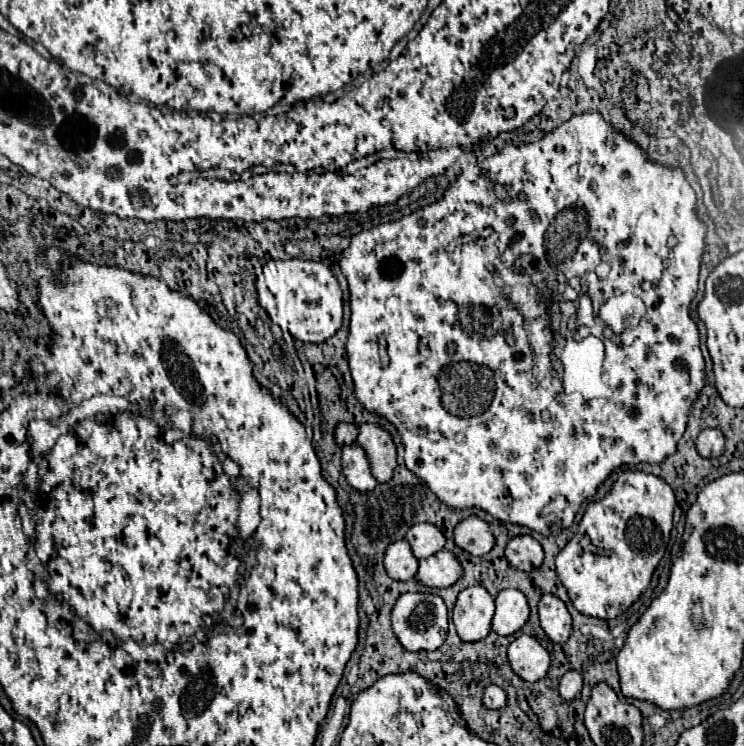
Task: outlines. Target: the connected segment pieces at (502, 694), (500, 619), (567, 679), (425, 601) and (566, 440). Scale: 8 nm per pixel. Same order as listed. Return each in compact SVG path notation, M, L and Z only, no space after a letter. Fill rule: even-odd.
M488 685L486 687L486 693L484 693L484 705L491 710L500 710L506 707L508 703L508 697L506 697L506 691L500 689L498 685Z
M504 589L494 599L496 613L492 617L492 631L498 635L514 635L520 631L528 621L528 603L522 591L516 589Z
M568 671L562 679L560 679L560 697L566 701L572 701L580 689L582 689L582 677L578 671Z
M404 593L392 609L392 631L406 651L434 651L446 641L448 613L438 595L432 593Z
M582 113L574 115L560 127L556 127L552 133L546 133L542 139L534 143L514 145L506 143L498 153L484 159L482 163L468 165L460 171L454 183L448 185L442 199L438 199L432 205L420 207L412 211L410 215L404 215L396 221L376 225L372 229L360 231L350 237L350 245L340 253L338 265L344 277L348 279L350 287L350 331L346 341L346 353L348 353L348 365L354 381L354 393L358 401L364 405L364 409L382 415L386 421L390 421L406 449L404 461L406 467L420 477L430 491L450 509L482 509L488 515L492 515L498 521L528 527L530 531L536 531L544 537L558 535L562 529L568 529L580 509L580 505L596 493L596 489L610 477L610 473L620 465L640 465L650 463L658 465L668 455L674 455L676 443L684 435L690 409L694 401L698 399L700 391L706 385L706 373L704 373L704 357L700 351L700 333L696 323L690 317L690 303L696 297L698 291L698 273L700 273L700 261L706 249L706 225L698 217L696 209L696 193L690 187L688 179L684 177L680 167L668 167L652 161L648 153L636 143L626 139L620 131L614 131L614 127L602 119L600 113ZM536 241L538 249L546 253L548 267L542 271L534 271L534 277L530 279L526 273L519 269L513 269L512 264L518 257L520 247L530 247L530 243ZM584 241L596 243L602 259L610 265L610 277L618 279L618 289L630 291L638 295L646 305L646 315L640 319L638 327L624 329L622 333L612 333L602 320L588 329L589 334L600 338L606 343L606 359L604 359L604 373L606 383L612 389L610 399L594 399L584 401L582 397L550 397L550 387L542 387L536 381L534 375L534 363L532 363L532 349L528 343L528 333L524 327L524 315L530 315L532 331L536 335L544 335L546 341L552 341L552 333L548 329L548 301L558 289L558 281L548 281L546 271L556 271L554 265L560 261L570 259L578 245ZM518 285L526 285L527 292L523 296L521 304L514 301L511 292Z

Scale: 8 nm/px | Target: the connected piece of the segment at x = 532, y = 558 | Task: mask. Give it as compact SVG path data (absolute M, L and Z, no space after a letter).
M530 535L514 537L506 545L504 555L506 555L506 561L510 563L510 567L520 569L520 571L532 571L532 569L540 567L542 559L544 559L544 551L542 551L540 543Z

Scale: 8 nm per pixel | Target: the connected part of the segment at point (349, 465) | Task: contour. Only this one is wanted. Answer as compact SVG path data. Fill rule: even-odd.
M360 445L342 447L342 473L348 481L348 485L360 493L372 491L376 487L376 479L372 479L368 459Z

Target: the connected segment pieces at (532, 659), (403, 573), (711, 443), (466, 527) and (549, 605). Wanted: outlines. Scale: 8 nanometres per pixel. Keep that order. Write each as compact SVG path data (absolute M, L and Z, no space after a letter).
M534 635L516 637L508 647L508 661L512 671L528 683L542 679L550 667L550 655Z
M394 541L386 553L384 553L384 569L388 577L396 581L408 581L414 579L418 567L418 559L412 555L412 549L408 547L408 541Z
M704 429L696 439L696 449L706 459L716 459L724 453L724 435L720 429Z
M472 515L472 517L468 517L468 519L464 519L464 521L460 521L456 525L456 529L454 529L454 543L460 549L464 549L466 553L480 557L480 555L486 555L494 547L494 535L490 533L490 525L486 521L482 521L482 519L478 519L478 517Z
M544 595L538 603L540 627L552 643L566 643L572 631L572 619L566 605L556 595Z

